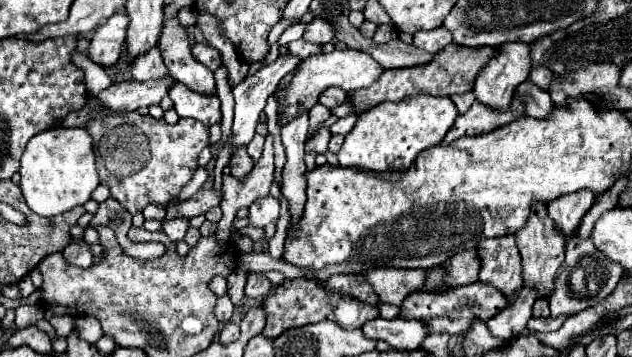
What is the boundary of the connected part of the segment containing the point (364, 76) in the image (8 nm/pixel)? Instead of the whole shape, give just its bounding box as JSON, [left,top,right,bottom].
[276,49,382,125]

